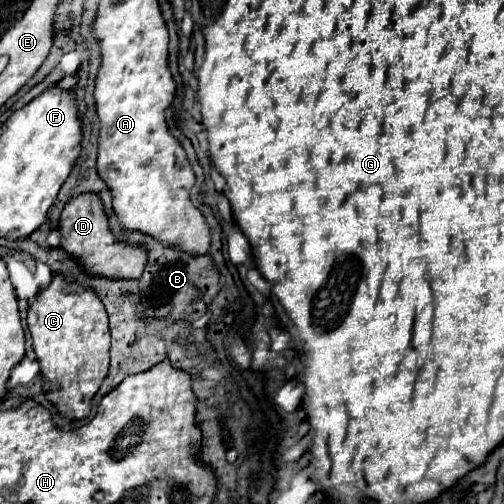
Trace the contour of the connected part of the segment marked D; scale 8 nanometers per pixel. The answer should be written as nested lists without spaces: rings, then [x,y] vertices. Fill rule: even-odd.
[[[81,193],[73,197],[61,213],[59,227],[61,227],[61,247],[69,255],[77,257],[89,273],[103,275],[103,277],[119,277],[119,279],[141,277],[147,263],[147,249],[143,245],[115,241],[99,193]]]

